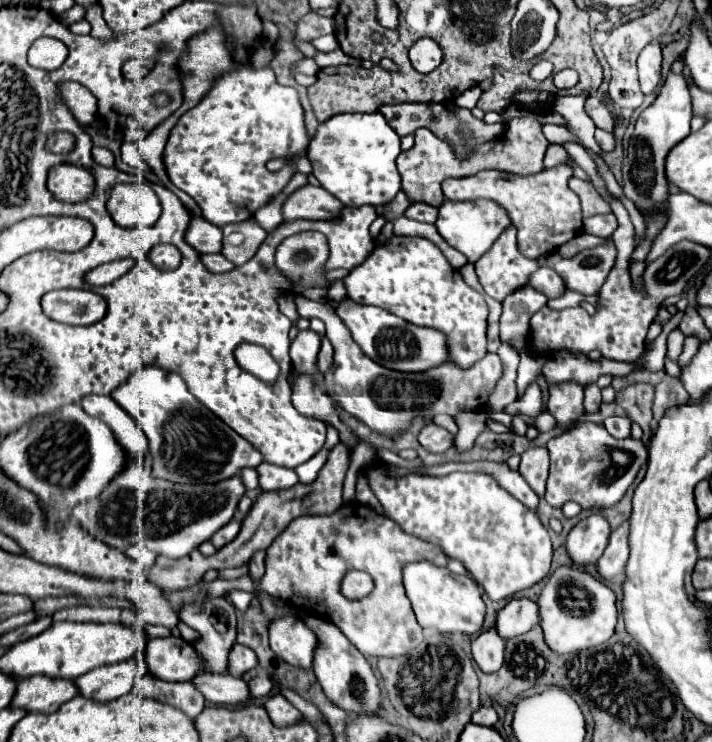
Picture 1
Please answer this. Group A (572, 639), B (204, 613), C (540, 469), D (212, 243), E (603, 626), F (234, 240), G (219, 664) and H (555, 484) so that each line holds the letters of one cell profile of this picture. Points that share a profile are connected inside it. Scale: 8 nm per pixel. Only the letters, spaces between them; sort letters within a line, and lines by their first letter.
A E
B G
C
D
F
H

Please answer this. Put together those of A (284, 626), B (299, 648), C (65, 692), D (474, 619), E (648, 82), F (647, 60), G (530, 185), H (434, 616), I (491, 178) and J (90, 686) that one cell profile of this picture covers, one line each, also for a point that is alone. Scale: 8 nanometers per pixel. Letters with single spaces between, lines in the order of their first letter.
A B
C
D H
E F
G I
J

